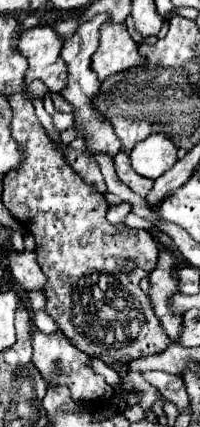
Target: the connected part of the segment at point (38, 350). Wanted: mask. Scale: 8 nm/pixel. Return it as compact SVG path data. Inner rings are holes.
M42 331L32 333L32 363L34 367L42 373L42 377L48 383L56 383L56 385L66 385L72 391L72 397L76 397L78 401L94 401L94 399L104 399L110 397L114 393L114 389L104 381L104 377L96 375L90 367L90 357L86 353L80 353L74 345L70 345L70 341L58 331L54 335L44 335Z

